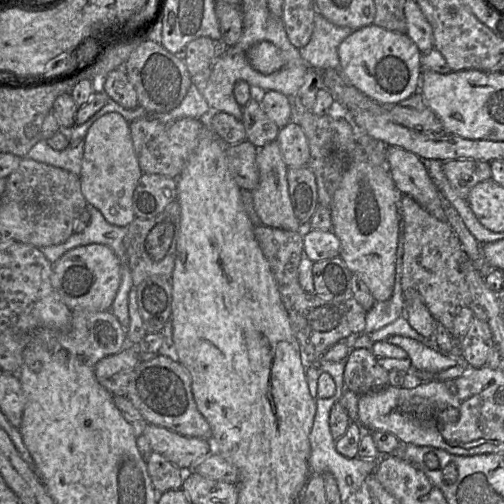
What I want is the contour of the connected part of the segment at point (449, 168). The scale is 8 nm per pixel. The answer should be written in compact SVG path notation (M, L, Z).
M449 160L443 162L442 168L453 190L465 200L476 184L491 178L490 162L486 161Z

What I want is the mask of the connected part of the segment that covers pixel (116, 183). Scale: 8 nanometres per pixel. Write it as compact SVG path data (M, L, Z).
M111 112L95 121L85 137L80 173L81 190L86 201L95 206L110 224L127 227L136 218L133 194L142 174L125 118Z

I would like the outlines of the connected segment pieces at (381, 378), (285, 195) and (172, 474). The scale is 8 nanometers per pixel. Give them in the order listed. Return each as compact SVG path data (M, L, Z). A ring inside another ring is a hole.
M355 348L347 356L344 383L360 396L387 387L389 372L379 365L371 350Z
M276 140L258 149L256 164L259 171L259 182L257 187L252 190L252 196L254 209L261 223L267 227L298 232L300 223L294 214L288 190L288 167L282 158L280 148Z
M154 451L147 461L147 467L153 487L159 494L168 490L181 489L186 472L188 472L179 469Z

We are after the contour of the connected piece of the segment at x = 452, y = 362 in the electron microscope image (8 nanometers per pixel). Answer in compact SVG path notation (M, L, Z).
M399 335L390 336L383 341L387 341L406 351L411 359L412 370L421 374L435 375L443 370L463 363L459 351L456 348L456 341L454 349L449 354L445 354L415 339Z

